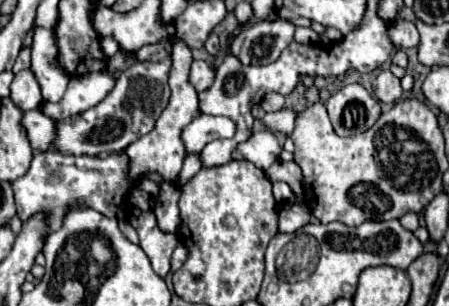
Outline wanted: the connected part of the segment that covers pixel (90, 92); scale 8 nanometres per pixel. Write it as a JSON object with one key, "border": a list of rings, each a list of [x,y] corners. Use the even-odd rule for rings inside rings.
{"border":[[[88,73],[88,77],[72,77],[66,95],[60,103],[42,103],[40,111],[56,121],[84,113],[86,109],[98,105],[114,89],[112,77],[104,73]]]}

